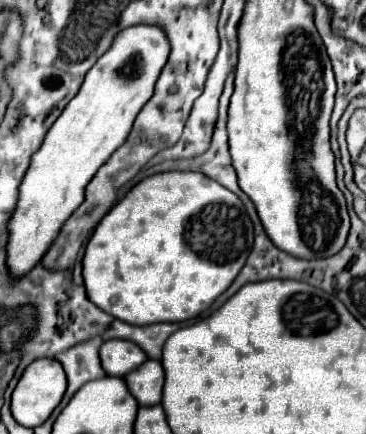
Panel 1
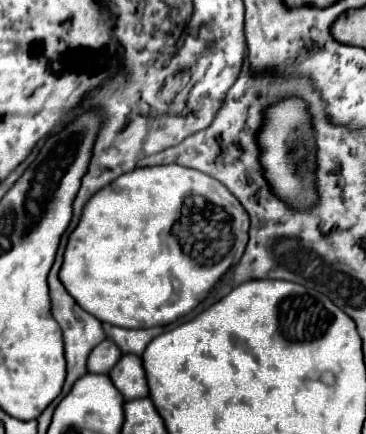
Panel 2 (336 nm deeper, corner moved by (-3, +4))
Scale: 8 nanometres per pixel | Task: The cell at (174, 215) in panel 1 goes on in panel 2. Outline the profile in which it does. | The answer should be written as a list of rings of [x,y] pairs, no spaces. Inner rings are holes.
[[[178,164],[136,168],[96,192],[86,204],[78,228],[70,234],[60,282],[100,322],[122,328],[166,326],[192,312],[220,276],[240,260],[248,244],[248,226],[248,212],[238,198],[212,176]]]

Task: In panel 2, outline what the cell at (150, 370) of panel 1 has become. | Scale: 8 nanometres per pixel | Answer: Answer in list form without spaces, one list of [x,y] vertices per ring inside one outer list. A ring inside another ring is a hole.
[[[136,354],[122,356],[116,368],[112,368],[110,378],[114,386],[120,390],[120,394],[124,396],[124,400],[148,396],[148,380],[144,376],[144,364],[142,358]]]

